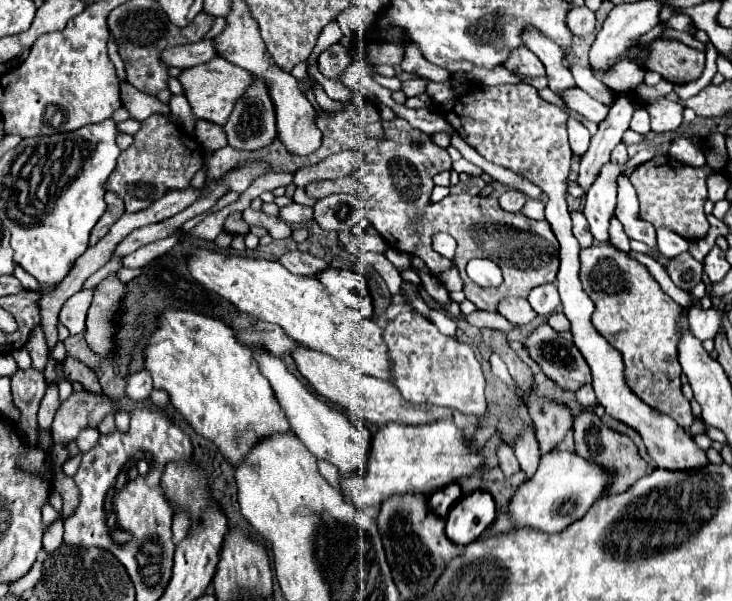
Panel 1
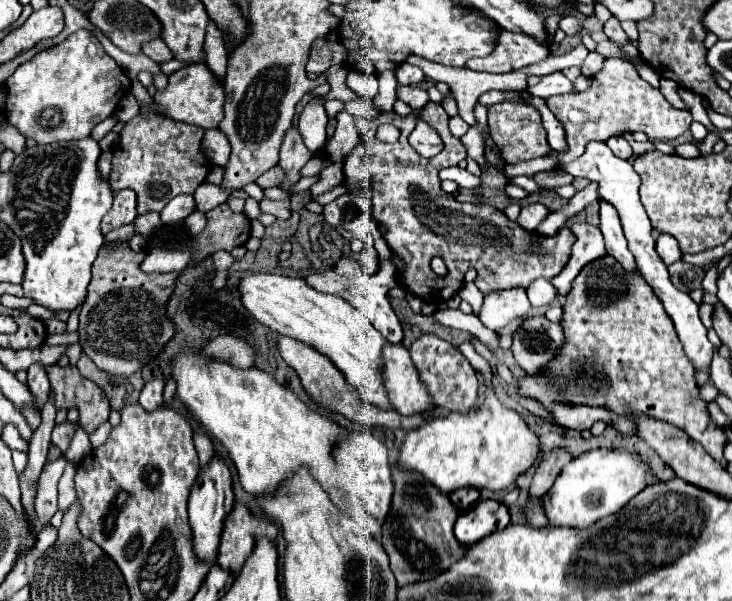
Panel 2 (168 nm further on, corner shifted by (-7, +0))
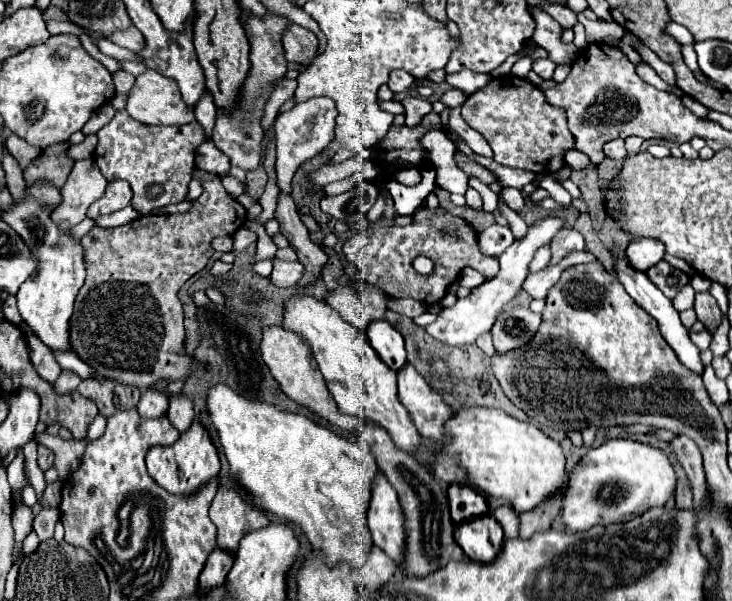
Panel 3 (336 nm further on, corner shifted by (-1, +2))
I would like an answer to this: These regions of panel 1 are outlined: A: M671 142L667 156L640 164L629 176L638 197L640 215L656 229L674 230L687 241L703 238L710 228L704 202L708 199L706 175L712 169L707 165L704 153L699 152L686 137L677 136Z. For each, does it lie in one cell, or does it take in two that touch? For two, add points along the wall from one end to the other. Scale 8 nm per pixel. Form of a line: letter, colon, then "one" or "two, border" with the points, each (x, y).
A: two, border (667, 155), (693, 167), (706, 165)

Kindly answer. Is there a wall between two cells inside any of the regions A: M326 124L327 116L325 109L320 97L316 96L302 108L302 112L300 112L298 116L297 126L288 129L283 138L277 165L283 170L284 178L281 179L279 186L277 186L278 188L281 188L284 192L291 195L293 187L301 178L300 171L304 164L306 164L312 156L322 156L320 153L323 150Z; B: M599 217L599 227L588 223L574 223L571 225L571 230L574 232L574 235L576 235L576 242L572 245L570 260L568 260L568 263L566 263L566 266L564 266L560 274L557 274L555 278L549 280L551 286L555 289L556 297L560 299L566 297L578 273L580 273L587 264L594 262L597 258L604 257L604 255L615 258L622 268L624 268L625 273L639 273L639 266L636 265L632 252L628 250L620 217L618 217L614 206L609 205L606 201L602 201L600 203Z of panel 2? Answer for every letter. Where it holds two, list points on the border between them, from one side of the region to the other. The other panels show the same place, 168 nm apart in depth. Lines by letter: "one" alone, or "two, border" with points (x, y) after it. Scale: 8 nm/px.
A: two, border (296, 126), (303, 144), (311, 156)
B: two, border (599, 226), (603, 237), (604, 249), (607, 254)

